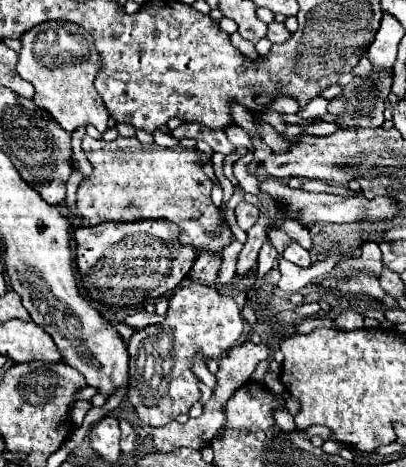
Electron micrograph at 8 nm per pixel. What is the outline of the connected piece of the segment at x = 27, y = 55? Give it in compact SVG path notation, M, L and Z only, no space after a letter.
M45 21L25 31L21 35L21 45L17 73L35 85L35 103L49 111L67 133L73 133L81 125L95 125L105 133L109 113L93 87L95 75L101 69L101 57L91 49L93 37L81 25L69 21Z

